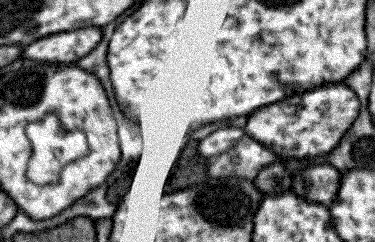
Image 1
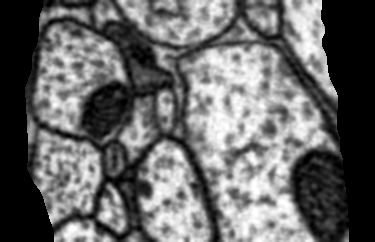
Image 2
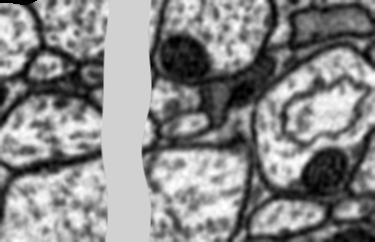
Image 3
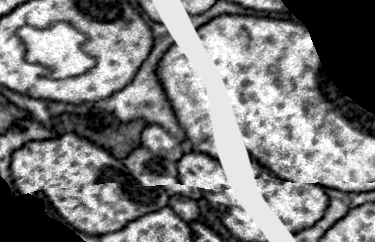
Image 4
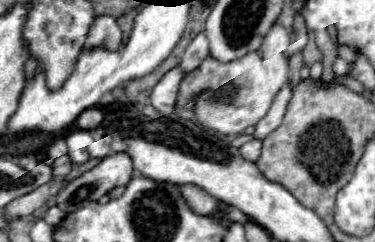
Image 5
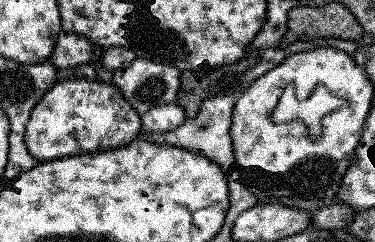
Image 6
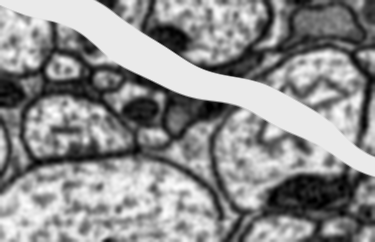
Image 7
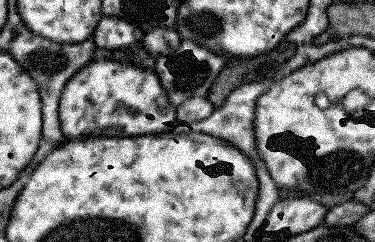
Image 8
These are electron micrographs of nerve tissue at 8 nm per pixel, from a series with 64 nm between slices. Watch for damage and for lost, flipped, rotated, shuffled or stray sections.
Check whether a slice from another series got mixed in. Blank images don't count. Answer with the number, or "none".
5

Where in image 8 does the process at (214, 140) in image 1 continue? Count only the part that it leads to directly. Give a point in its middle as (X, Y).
(197, 110)

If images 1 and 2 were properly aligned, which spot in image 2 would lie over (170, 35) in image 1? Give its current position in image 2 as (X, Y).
(259, 98)

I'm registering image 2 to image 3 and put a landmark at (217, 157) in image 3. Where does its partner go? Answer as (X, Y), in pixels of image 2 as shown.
(200, 83)

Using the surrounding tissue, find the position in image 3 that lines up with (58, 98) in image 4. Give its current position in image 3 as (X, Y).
(283, 80)

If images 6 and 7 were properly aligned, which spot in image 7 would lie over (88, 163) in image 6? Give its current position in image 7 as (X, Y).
(85, 166)

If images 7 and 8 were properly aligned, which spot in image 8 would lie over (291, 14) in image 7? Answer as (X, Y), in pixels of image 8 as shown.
(325, 3)

